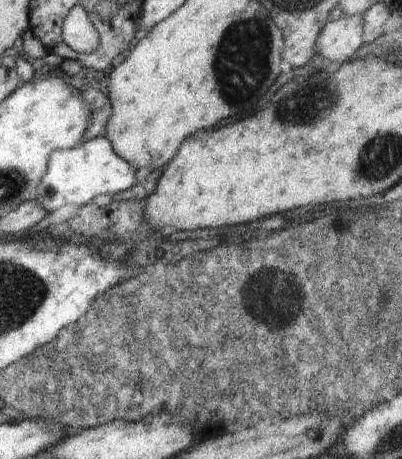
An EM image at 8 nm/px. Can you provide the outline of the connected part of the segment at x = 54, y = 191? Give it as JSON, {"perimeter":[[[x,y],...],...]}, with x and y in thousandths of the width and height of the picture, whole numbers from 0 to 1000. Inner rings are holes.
{"perimeter":[[[254,292],[182,322],[134,327],[122,338],[114,377],[72,434],[87,434],[104,455],[114,458],[114,466],[167,444],[206,449],[226,440],[236,427],[251,423],[281,427],[341,403],[338,375],[341,368],[299,342],[286,331],[279,309]]]}

